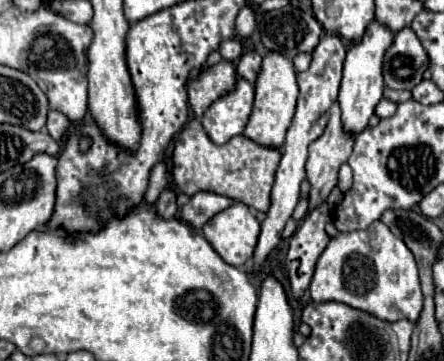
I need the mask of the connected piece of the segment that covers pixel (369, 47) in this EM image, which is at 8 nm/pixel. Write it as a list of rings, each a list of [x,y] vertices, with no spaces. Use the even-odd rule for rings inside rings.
[[[373,20],[367,26],[363,38],[347,50],[347,58],[343,62],[343,80],[341,80],[341,88],[339,88],[339,104],[341,104],[341,112],[343,112],[343,116],[341,116],[343,128],[353,134],[359,134],[367,128],[369,116],[373,116],[377,102],[383,98],[381,68],[383,68],[383,56],[389,50],[389,46],[393,44],[393,38],[395,38],[395,34],[385,24],[381,24],[379,20]]]

